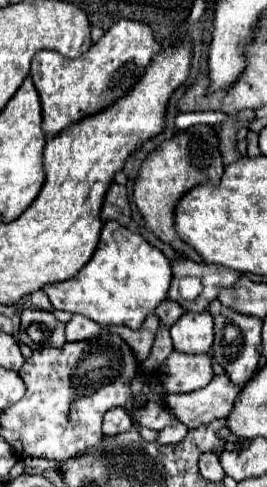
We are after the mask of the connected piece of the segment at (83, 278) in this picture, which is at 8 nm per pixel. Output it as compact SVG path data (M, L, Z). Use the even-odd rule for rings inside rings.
M105 222L101 240L91 260L69 280L47 284L43 290L55 310L67 310L95 320L101 326L123 324L139 330L145 316L165 300L171 284L171 266L165 254L143 240L141 234L119 226L119 222Z

